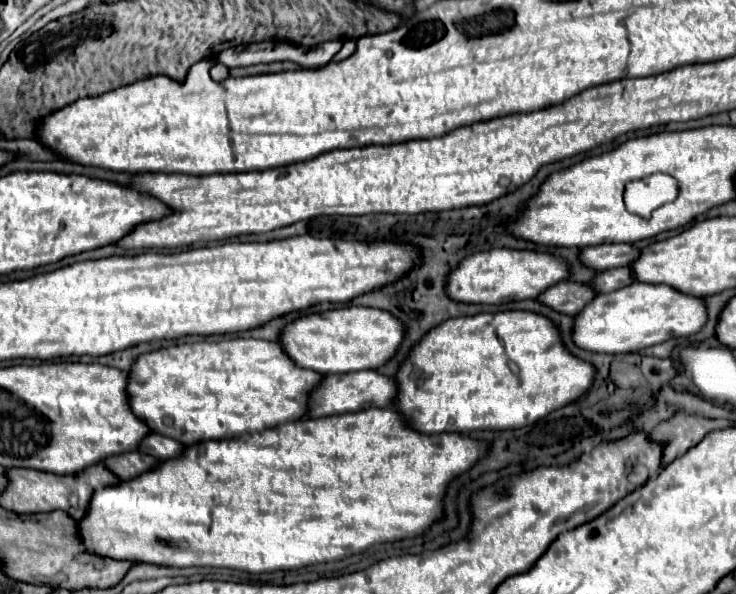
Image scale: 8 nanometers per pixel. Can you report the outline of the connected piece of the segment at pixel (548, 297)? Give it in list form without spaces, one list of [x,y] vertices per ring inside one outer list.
[[[565,280],[565,282],[559,282],[551,288],[547,288],[547,292],[543,292],[539,296],[539,300],[543,304],[559,310],[559,312],[579,314],[591,302],[591,298],[595,298],[595,296],[597,296],[597,292],[591,284]]]

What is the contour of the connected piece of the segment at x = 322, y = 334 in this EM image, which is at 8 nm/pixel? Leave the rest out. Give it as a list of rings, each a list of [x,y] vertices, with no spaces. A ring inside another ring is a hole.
[[[345,306],[299,318],[285,328],[281,344],[301,368],[309,368],[321,374],[343,374],[381,368],[397,354],[405,334],[407,326],[387,310]]]

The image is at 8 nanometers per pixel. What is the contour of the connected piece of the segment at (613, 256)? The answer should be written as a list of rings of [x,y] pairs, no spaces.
[[[599,244],[583,248],[581,260],[585,266],[603,272],[617,266],[629,266],[639,258],[639,252],[641,250],[633,244]]]

